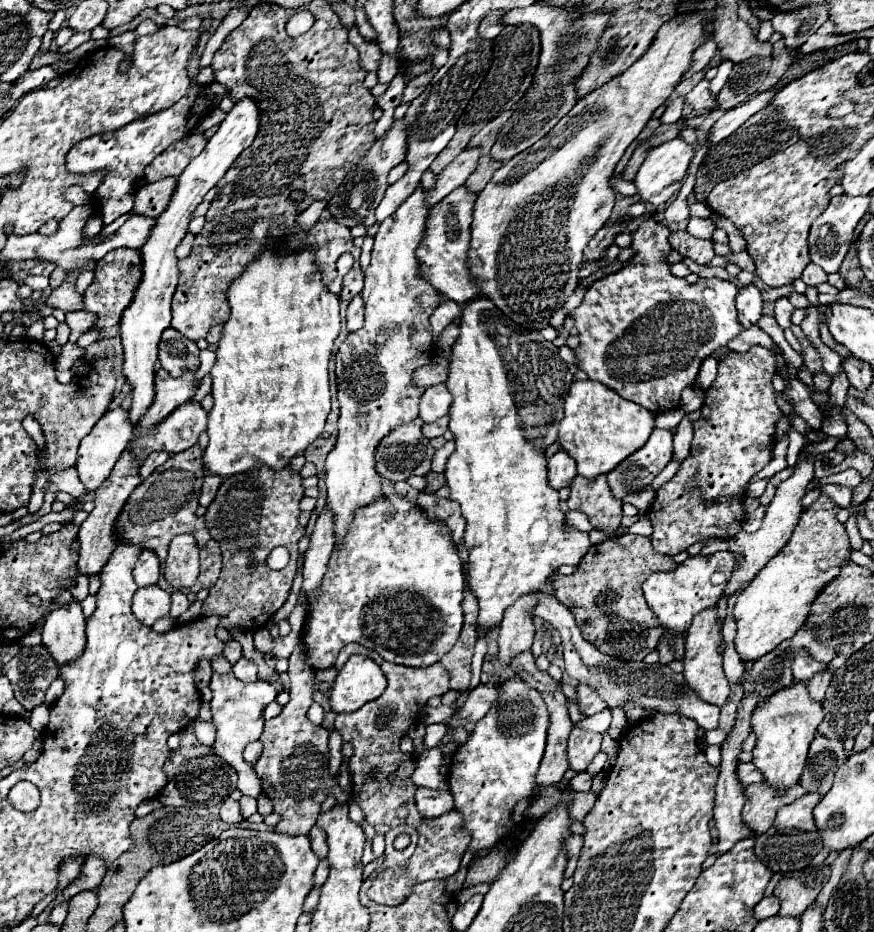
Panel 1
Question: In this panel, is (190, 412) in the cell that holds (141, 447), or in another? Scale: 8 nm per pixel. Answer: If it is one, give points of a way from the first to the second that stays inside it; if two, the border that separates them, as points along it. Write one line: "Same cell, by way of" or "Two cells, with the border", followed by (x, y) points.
Same cell, by way of (152, 444), (167, 431)

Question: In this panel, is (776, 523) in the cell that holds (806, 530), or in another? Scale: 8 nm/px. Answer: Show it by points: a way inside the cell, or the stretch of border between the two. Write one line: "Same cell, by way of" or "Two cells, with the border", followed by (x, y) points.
Two cells, with the border (750, 583), (762, 571), (768, 560), (776, 556), (790, 541), (796, 526), (800, 523), (800, 518), (805, 508)

